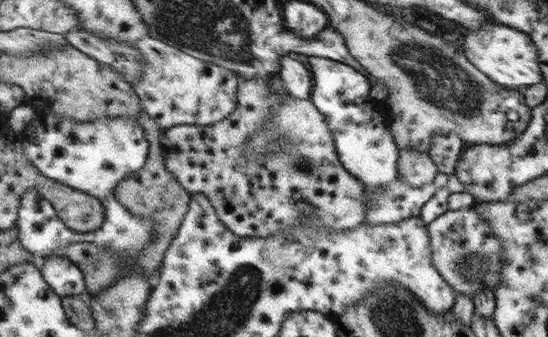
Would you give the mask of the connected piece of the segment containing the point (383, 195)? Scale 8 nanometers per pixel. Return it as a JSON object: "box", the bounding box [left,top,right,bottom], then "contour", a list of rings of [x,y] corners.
{"box":[308,56,438,226],"contour":[[[310,56],[308,57],[314,86],[312,87],[311,100],[317,105],[317,108],[326,116],[331,132],[334,134],[335,144],[338,148],[339,158],[344,167],[355,175],[360,181],[363,181],[368,188],[368,217],[364,223],[367,226],[377,226],[387,223],[401,222],[411,217],[419,217],[422,208],[429,202],[438,191],[433,185],[421,187],[405,184],[399,178],[398,160],[400,159],[400,148],[396,143],[396,138],[389,132],[389,128],[383,124],[383,116],[375,110],[371,96],[369,96],[369,80],[361,72],[357,72],[353,66],[337,62],[333,59]]]}

